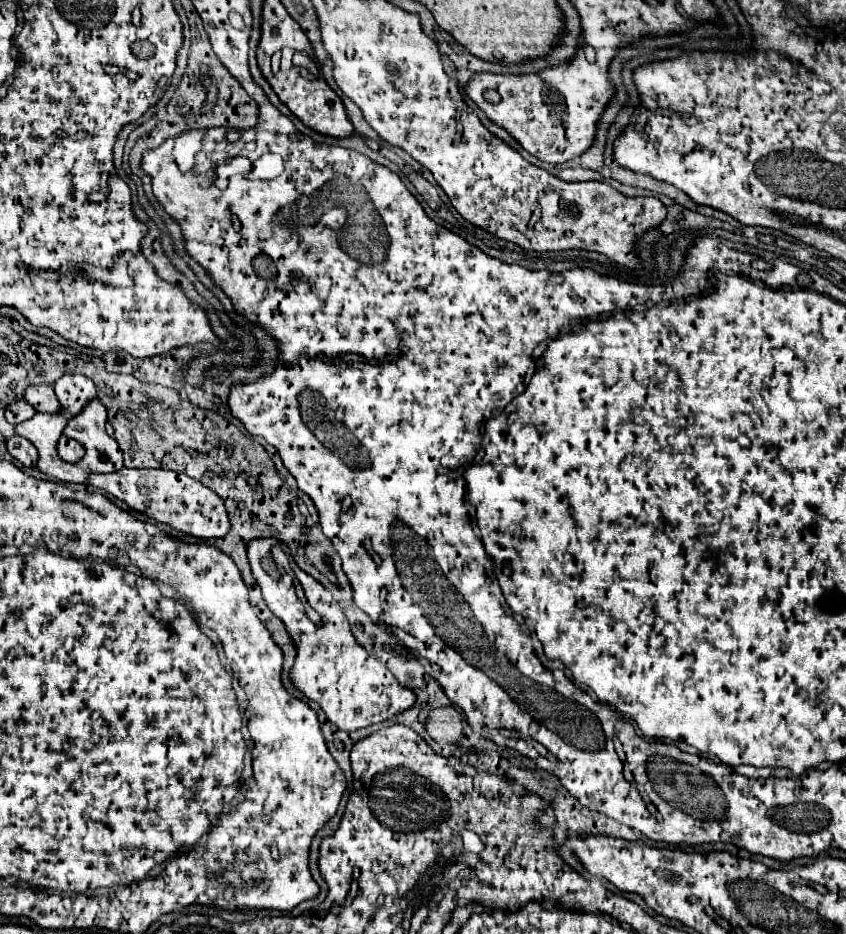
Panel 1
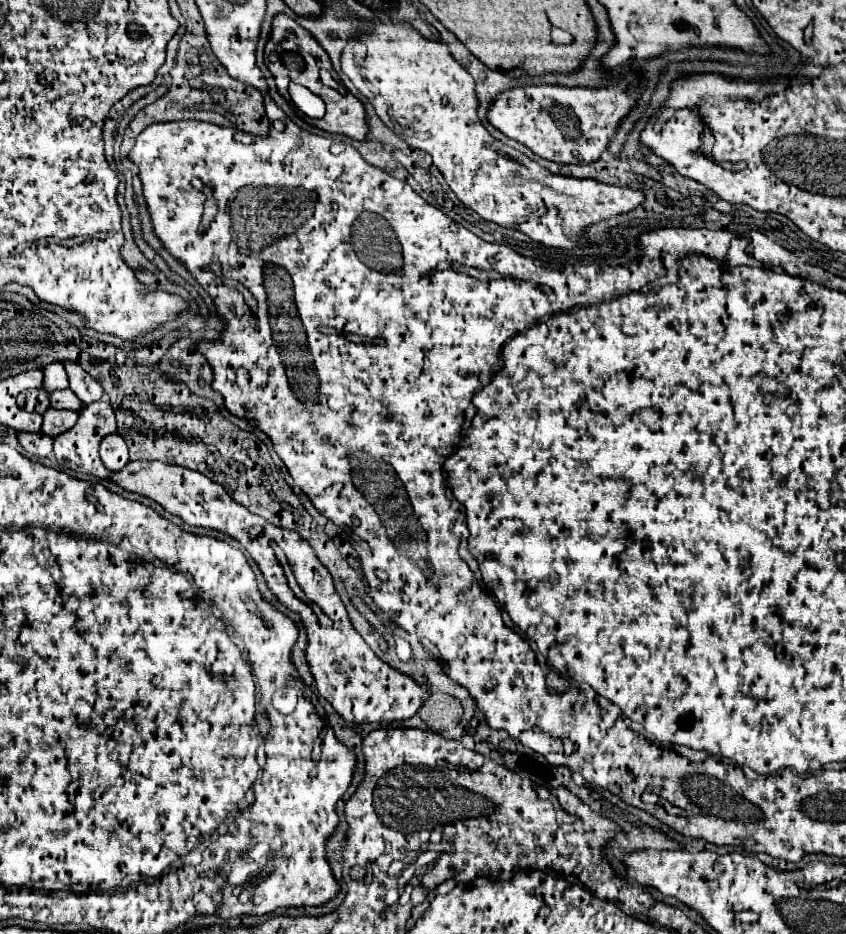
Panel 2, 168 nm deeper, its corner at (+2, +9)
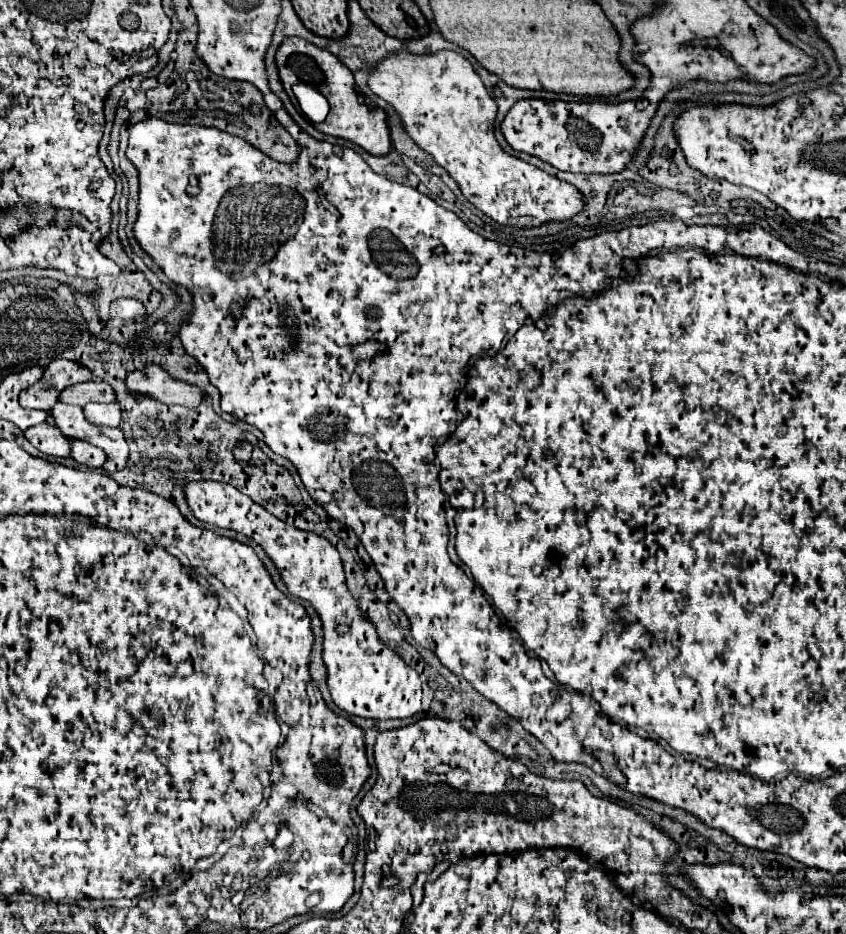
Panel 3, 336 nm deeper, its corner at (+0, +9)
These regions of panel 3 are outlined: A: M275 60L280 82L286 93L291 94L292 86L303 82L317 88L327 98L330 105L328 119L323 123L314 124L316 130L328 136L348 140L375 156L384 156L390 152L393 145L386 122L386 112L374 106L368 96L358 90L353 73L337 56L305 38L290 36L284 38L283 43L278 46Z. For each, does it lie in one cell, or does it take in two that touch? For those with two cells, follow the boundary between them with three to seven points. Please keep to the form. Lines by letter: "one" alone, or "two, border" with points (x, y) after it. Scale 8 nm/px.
A: one

